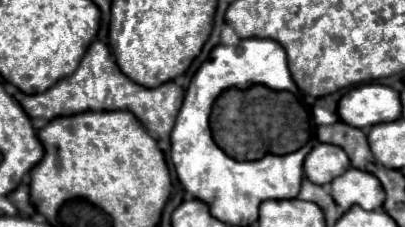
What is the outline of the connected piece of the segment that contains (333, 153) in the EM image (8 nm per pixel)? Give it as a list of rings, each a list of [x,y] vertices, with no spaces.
[[[318,143],[304,161],[306,177],[316,185],[326,185],[334,177],[342,175],[350,167],[350,159],[344,149],[328,143]]]

